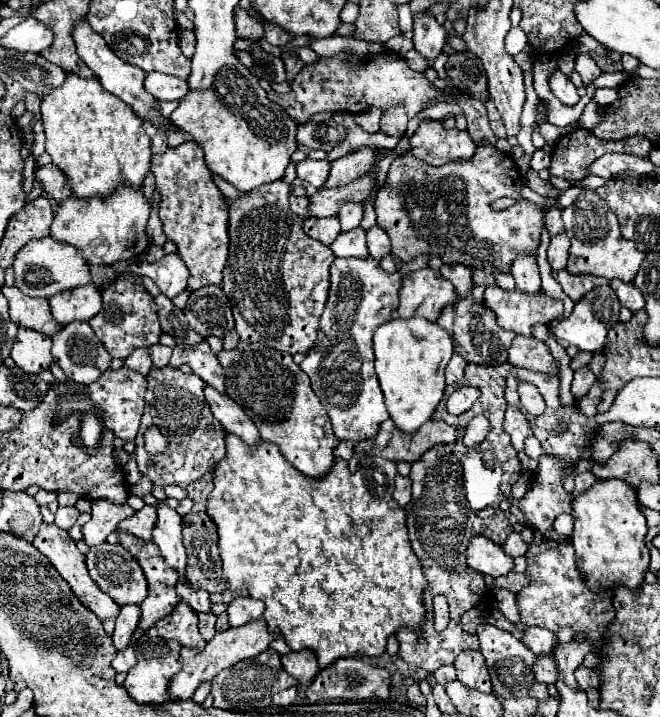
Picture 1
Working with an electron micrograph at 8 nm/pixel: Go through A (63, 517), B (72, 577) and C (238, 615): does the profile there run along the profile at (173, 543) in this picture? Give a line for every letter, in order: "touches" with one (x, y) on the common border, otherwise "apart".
A: apart
B: apart
C: apart

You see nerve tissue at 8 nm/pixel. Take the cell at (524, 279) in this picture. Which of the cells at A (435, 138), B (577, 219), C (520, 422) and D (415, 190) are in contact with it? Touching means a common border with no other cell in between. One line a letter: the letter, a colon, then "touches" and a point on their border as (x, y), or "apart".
A: apart
B: apart
C: apart
D: touches (518, 255)

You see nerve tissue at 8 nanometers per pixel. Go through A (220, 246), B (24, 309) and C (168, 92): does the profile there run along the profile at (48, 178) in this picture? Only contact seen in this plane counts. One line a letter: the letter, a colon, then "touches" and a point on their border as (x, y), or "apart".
A: apart
B: apart
C: apart

